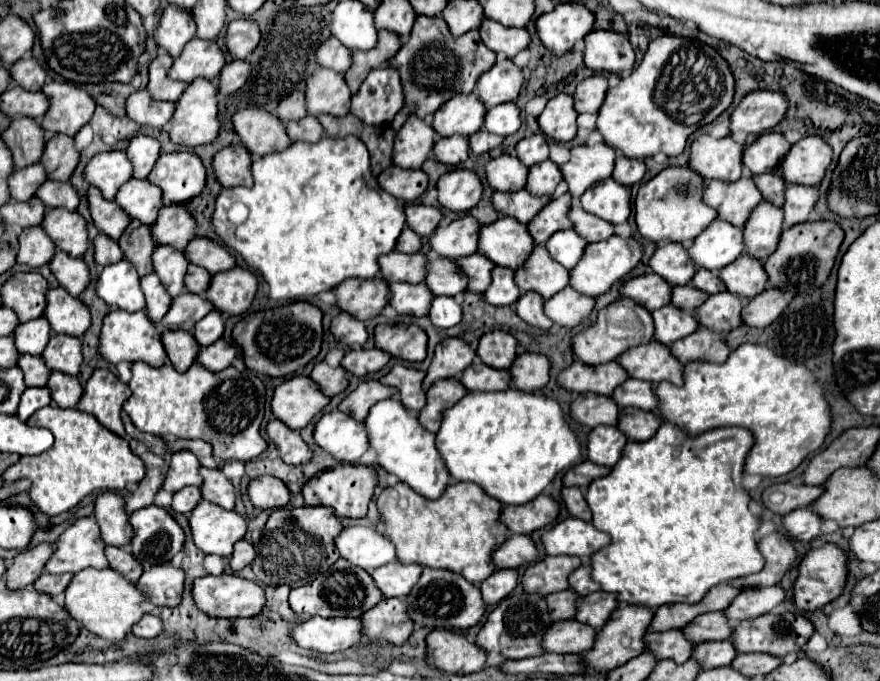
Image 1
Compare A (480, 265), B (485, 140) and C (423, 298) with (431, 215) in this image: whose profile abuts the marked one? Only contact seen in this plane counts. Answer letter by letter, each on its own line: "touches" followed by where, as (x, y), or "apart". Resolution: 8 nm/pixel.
A: apart
B: apart
C: apart

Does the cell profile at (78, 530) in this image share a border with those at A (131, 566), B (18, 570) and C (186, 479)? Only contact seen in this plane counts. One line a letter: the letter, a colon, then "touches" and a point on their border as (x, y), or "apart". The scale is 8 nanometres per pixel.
A: touches (105, 556)
B: touches (48, 559)
C: apart

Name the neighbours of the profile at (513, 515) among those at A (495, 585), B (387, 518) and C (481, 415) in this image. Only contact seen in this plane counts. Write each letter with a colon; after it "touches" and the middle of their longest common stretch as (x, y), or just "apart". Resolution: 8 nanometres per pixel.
A: apart
B: touches (502, 521)
C: touches (523, 504)

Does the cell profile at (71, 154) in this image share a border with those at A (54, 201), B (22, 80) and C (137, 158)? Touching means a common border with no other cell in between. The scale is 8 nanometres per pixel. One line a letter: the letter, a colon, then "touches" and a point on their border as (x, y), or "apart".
A: touches (57, 181)
B: apart
C: apart

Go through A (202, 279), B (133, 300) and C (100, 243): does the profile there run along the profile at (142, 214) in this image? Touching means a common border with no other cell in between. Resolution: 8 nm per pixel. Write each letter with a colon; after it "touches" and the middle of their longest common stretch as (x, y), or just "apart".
A: apart
B: apart
C: apart

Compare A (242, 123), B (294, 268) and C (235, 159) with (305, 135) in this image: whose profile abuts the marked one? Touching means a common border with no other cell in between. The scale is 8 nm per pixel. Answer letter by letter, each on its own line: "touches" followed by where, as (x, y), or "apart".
A: touches (287, 133)
B: touches (308, 141)
C: apart

